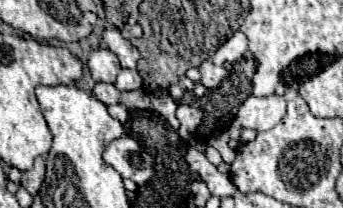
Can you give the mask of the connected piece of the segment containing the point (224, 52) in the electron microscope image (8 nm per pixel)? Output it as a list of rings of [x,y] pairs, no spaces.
[[[236,31],[216,53],[214,53],[214,57],[212,57],[212,61],[216,63],[216,65],[222,65],[222,63],[234,63],[234,61],[238,61],[238,59],[242,59],[242,55],[246,53],[246,49],[248,49],[248,39],[246,39],[246,35],[242,33],[242,31]]]

